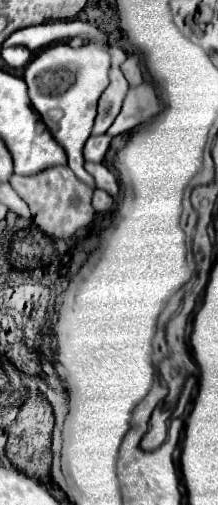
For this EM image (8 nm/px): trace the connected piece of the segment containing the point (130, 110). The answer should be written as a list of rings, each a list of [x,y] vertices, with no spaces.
[[[143,82],[137,88],[129,88],[127,98],[123,102],[123,108],[121,108],[117,120],[113,122],[113,126],[107,130],[107,134],[117,136],[121,132],[133,130],[135,126],[153,118],[159,110],[161,110],[161,106],[159,106],[157,94],[155,94],[151,84]]]

